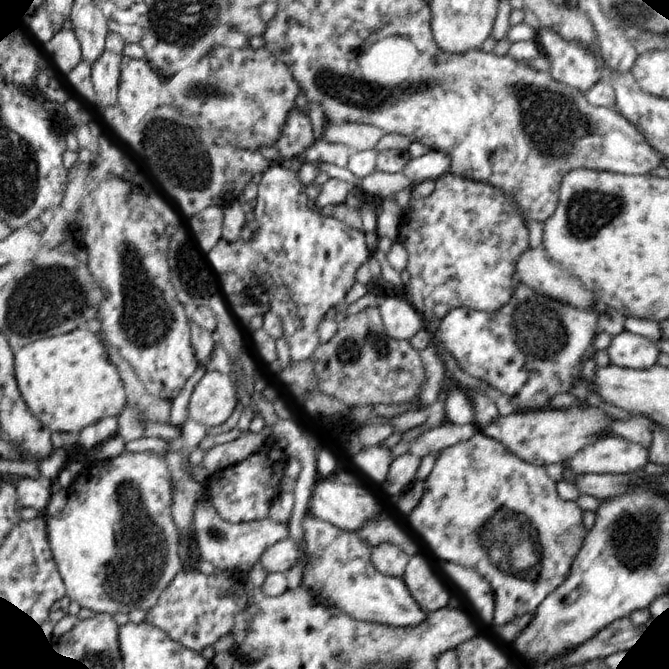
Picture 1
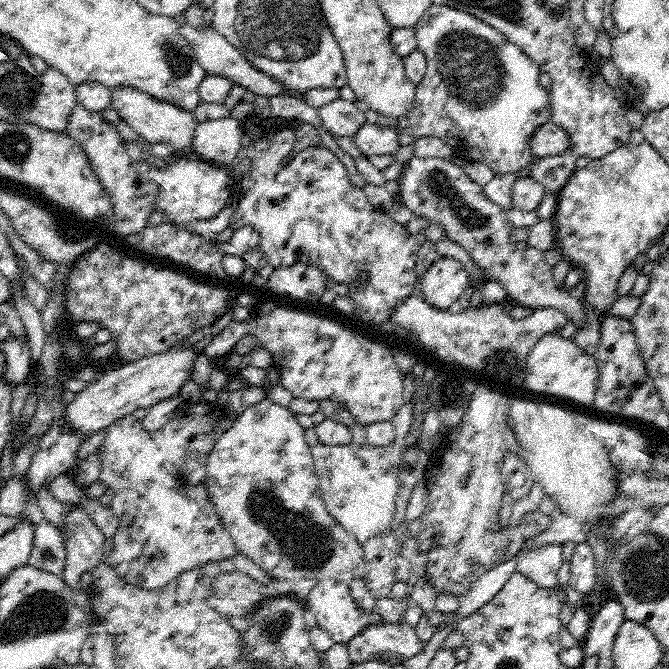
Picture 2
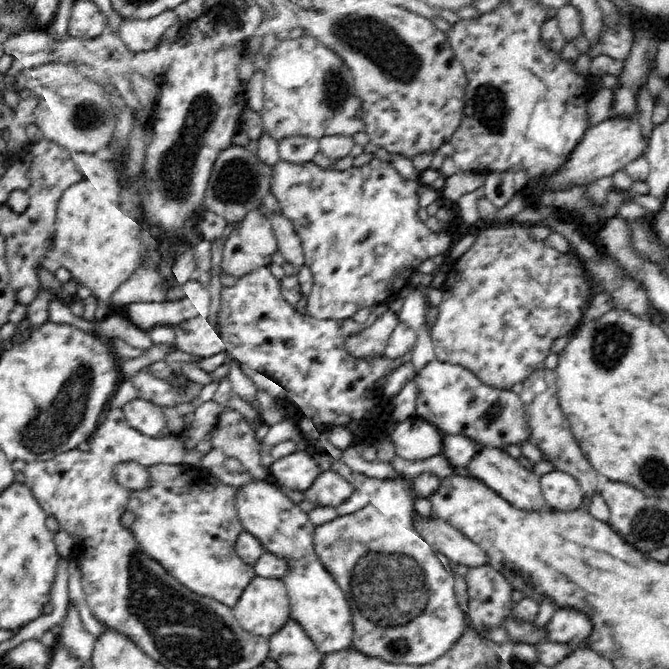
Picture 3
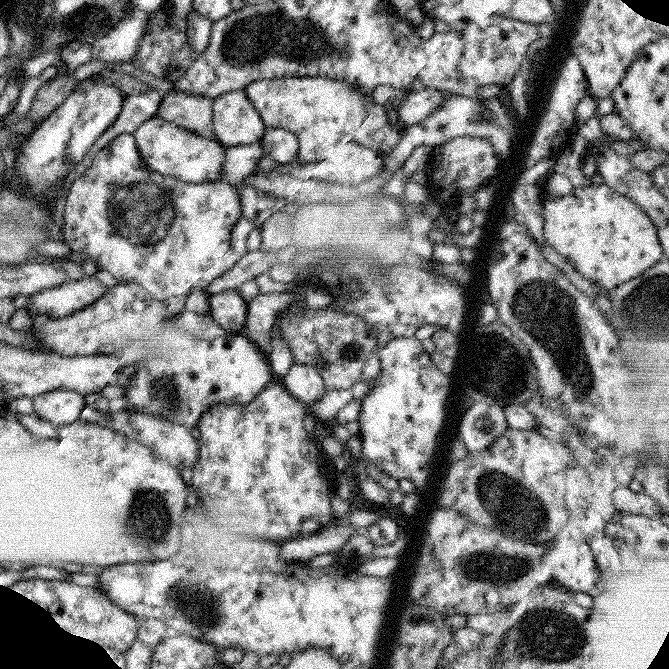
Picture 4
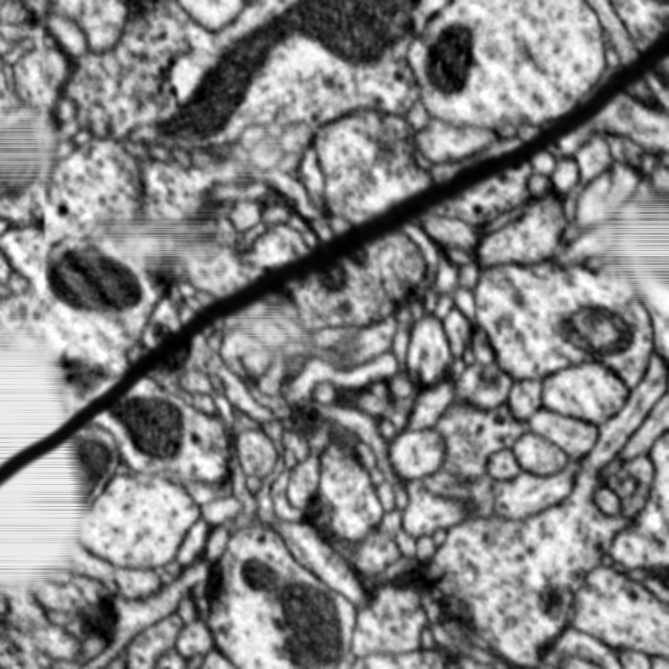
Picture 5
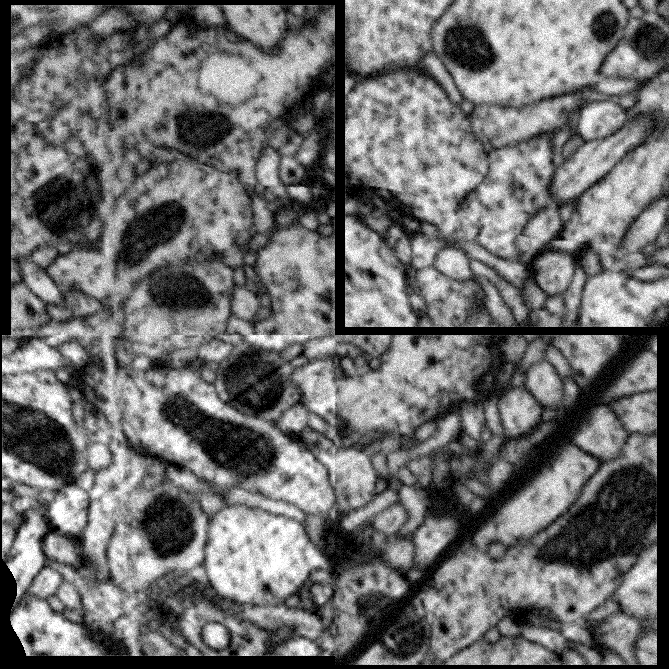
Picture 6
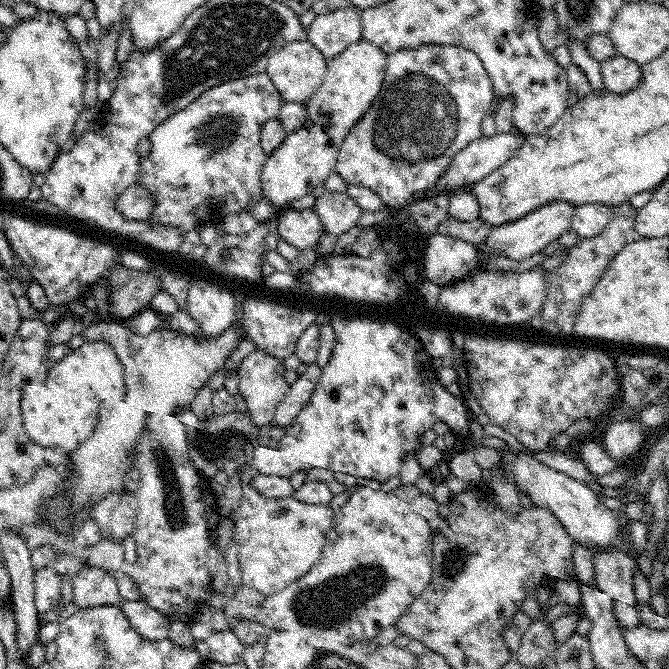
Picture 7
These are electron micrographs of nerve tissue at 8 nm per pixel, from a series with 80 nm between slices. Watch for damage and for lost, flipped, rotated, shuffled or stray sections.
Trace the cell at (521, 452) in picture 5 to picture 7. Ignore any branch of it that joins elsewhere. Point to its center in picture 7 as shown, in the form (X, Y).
(298, 67)

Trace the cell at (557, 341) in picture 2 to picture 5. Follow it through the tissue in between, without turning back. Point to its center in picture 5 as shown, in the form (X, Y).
(139, 523)

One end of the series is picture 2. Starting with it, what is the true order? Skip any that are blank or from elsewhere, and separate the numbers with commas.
2, 7, 3, 6, 4, 1, 5

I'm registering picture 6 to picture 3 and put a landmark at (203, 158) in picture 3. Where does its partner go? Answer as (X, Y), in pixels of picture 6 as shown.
(225, 418)

